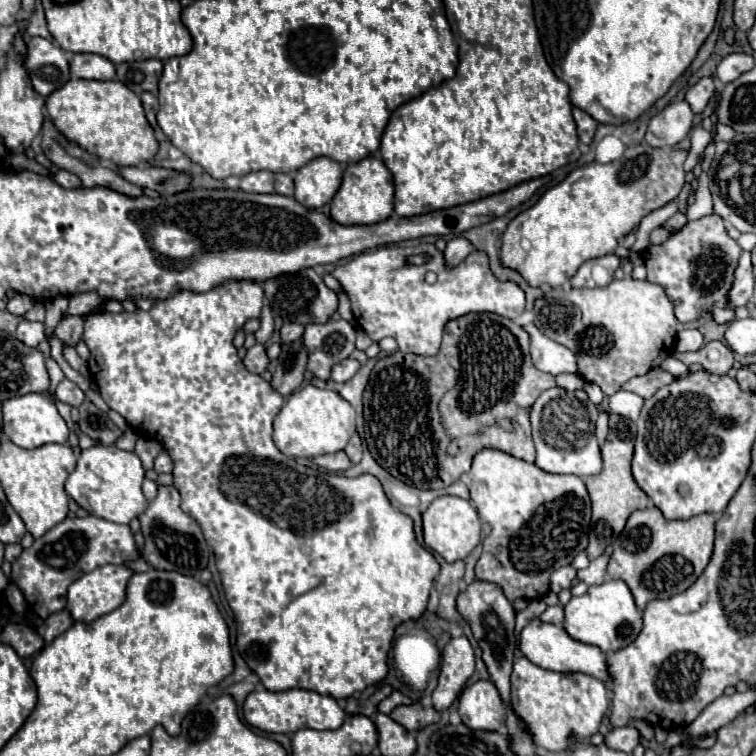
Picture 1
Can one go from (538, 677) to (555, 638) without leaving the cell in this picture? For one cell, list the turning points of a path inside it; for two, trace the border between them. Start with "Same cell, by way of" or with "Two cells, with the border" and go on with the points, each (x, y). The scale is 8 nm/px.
Two cells, with the border (519, 654), (525, 655), (533, 664), (545, 668), (545, 670), (588, 674), (604, 682), (609, 689)

